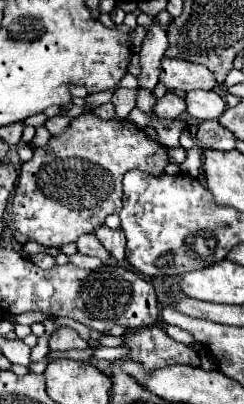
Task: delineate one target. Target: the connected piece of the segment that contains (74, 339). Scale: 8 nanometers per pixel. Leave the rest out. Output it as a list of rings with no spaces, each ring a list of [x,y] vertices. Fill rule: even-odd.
[[[58,328],[56,332],[52,332],[48,336],[48,346],[50,346],[52,352],[54,350],[64,352],[64,350],[74,350],[74,348],[80,348],[80,350],[88,348],[88,342],[82,340],[78,336],[78,332],[72,330],[72,328]]]

